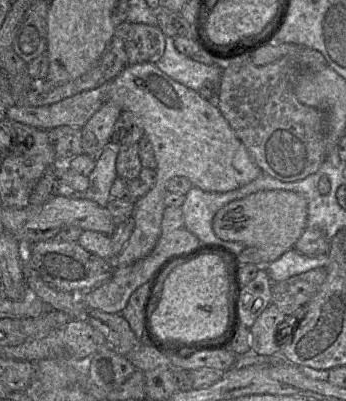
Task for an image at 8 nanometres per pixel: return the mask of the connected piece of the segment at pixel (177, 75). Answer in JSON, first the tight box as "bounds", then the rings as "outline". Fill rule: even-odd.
{"bounds":[155,37,223,104],"outline":[[[165,37],[165,50],[162,57],[155,63],[155,65],[166,75],[172,78],[174,81],[196,91],[200,92],[205,82],[211,82],[213,84],[213,94],[218,94],[218,104],[220,95],[221,78],[223,72],[223,66],[219,65],[205,65],[203,63],[192,60],[191,58],[178,52],[174,45],[174,37]]]}

